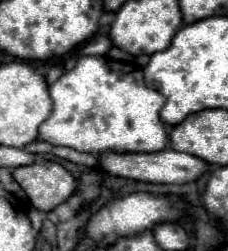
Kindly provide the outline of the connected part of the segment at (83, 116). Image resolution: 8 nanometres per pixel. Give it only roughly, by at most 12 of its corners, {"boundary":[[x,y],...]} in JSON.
{"boundary":[[81,57],[39,137],[85,153],[167,145],[141,67]]}

